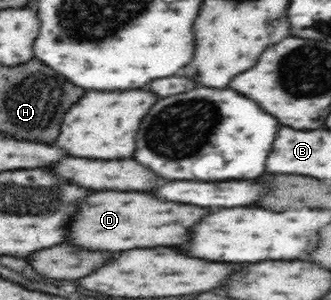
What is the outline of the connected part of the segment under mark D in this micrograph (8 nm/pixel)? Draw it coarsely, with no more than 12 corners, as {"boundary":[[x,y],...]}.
{"boundary":[[146,193],[82,203],[72,241],[96,251],[178,247],[210,213]]}

